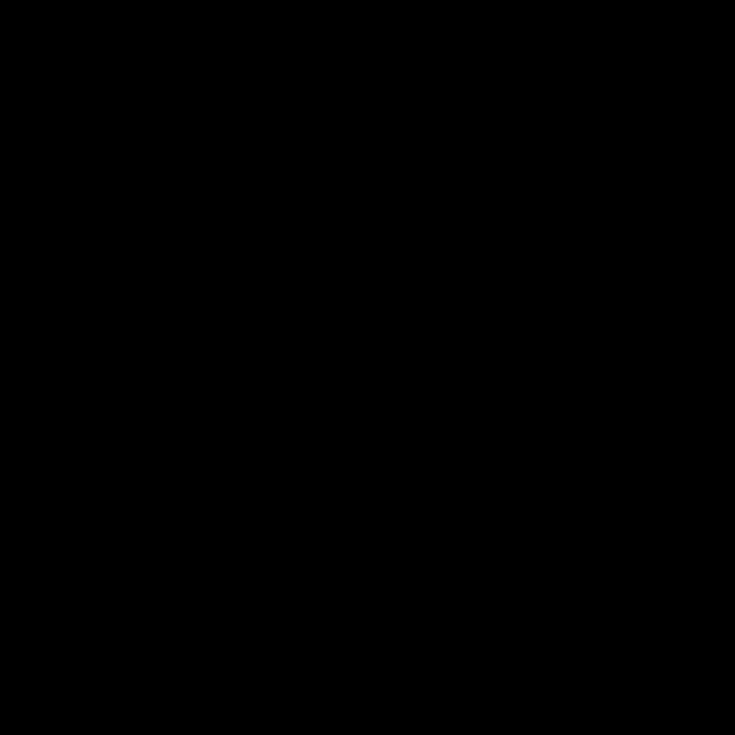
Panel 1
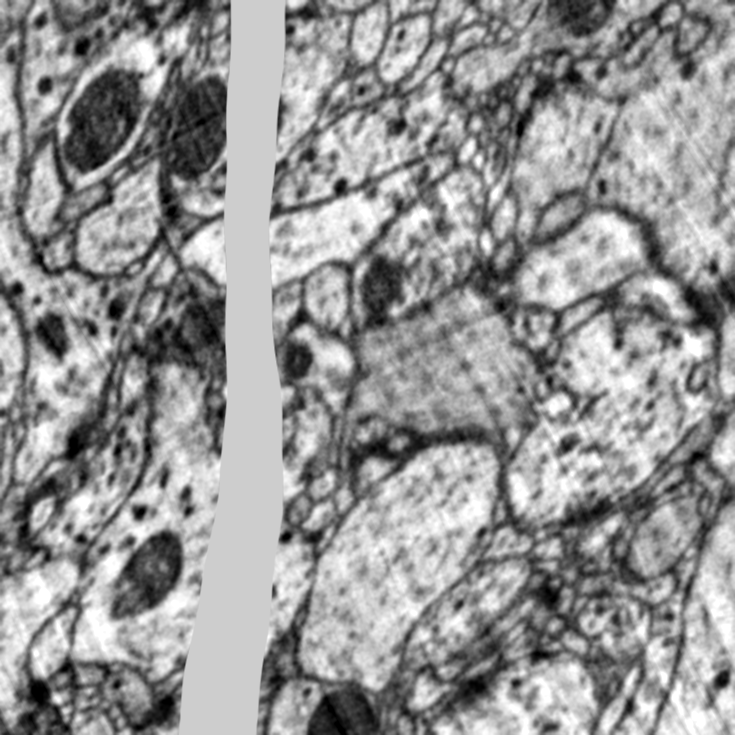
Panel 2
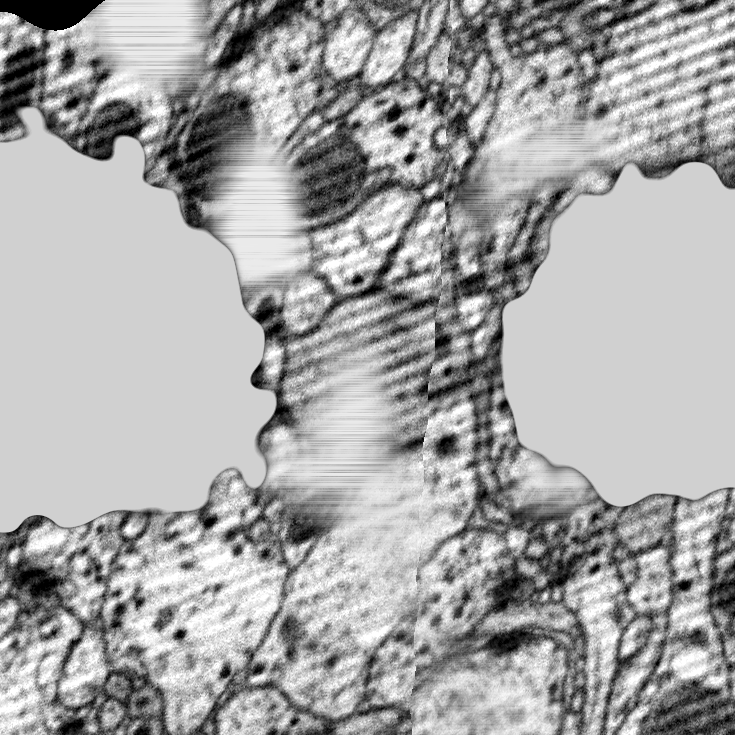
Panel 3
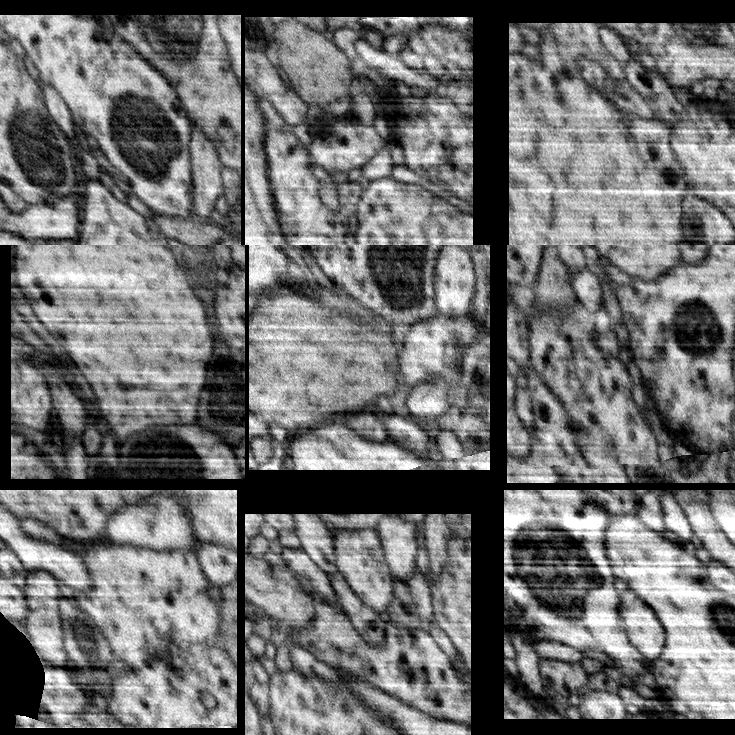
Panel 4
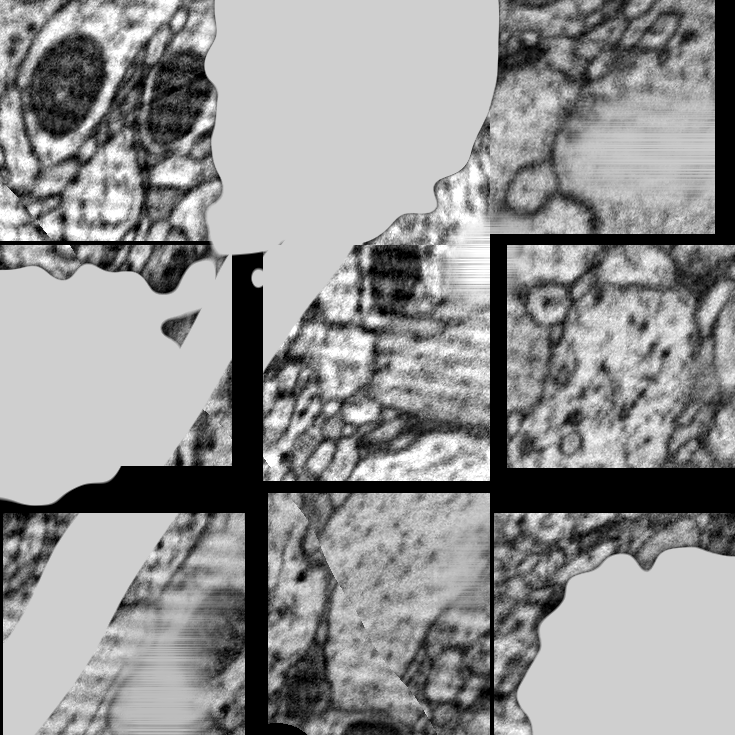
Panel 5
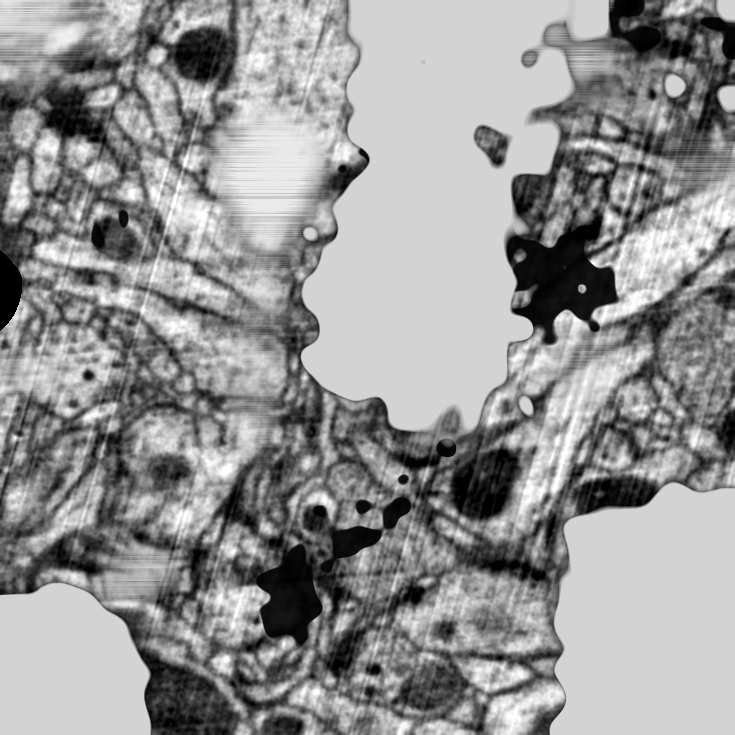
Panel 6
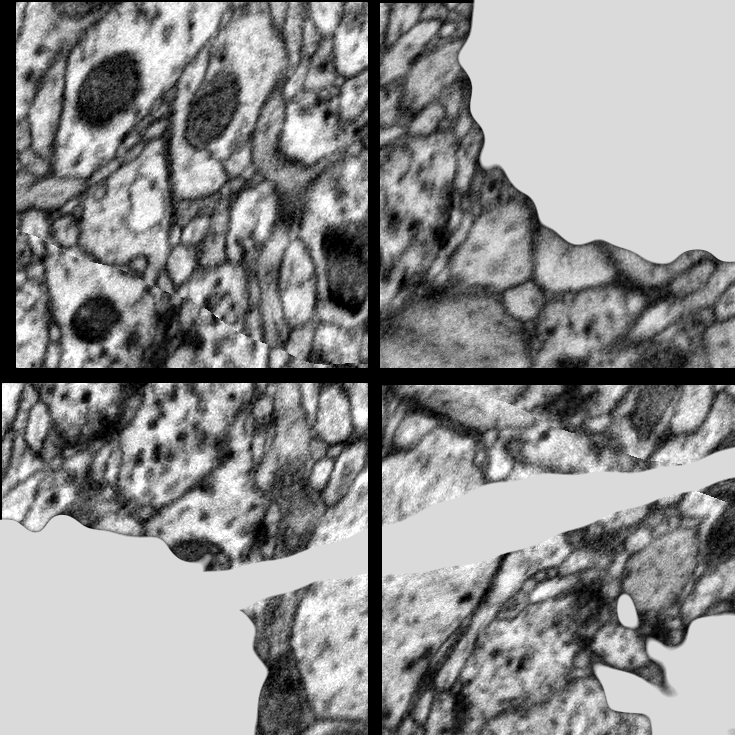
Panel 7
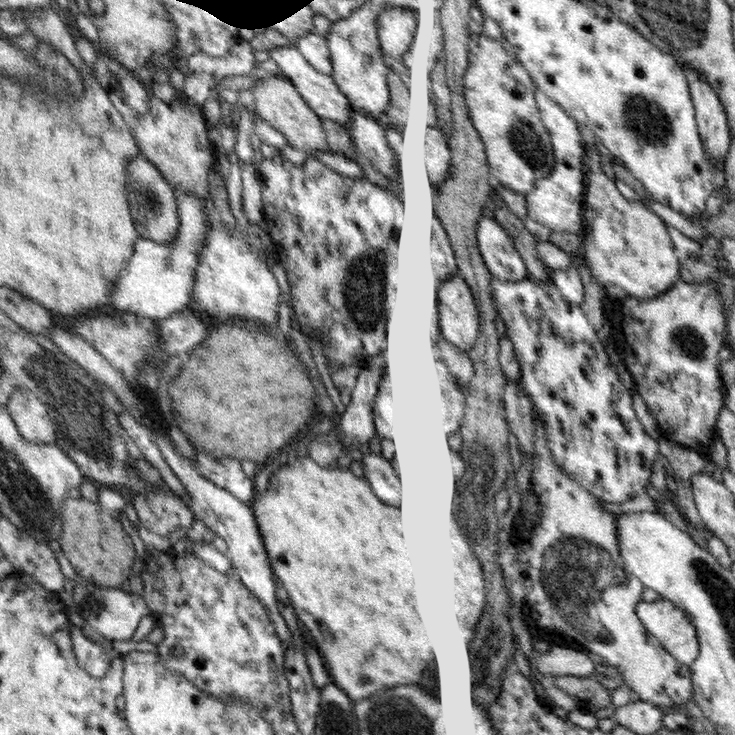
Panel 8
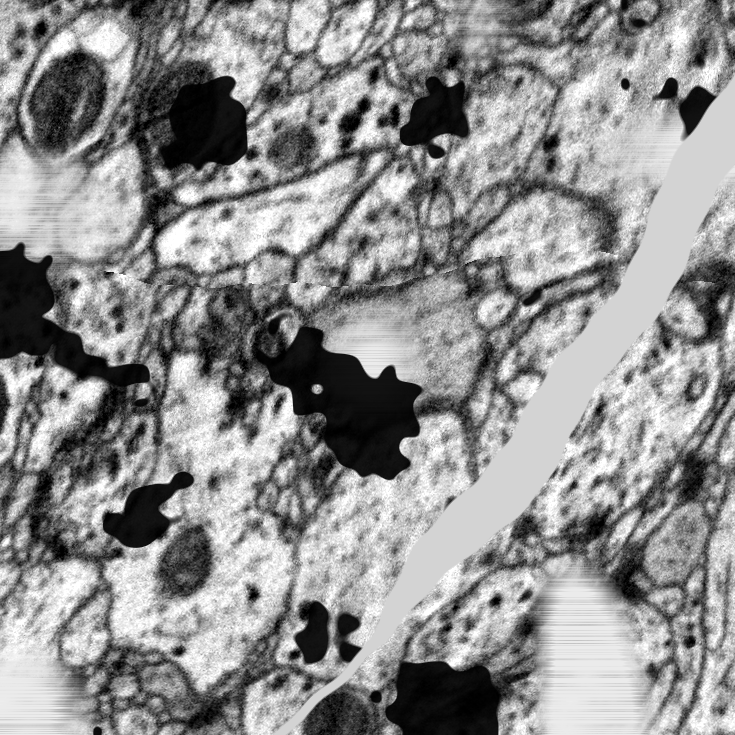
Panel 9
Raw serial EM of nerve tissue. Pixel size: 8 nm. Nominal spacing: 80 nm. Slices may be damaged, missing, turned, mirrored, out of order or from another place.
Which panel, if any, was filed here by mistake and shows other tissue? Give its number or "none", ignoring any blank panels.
6

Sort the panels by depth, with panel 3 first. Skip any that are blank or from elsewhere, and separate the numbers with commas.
3, 9, 2, 5, 4, 7, 8

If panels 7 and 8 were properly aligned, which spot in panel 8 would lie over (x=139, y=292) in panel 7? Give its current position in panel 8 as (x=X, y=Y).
(x=643, y=309)

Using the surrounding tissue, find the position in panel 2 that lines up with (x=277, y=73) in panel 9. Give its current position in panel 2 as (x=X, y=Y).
(x=343, y=85)

